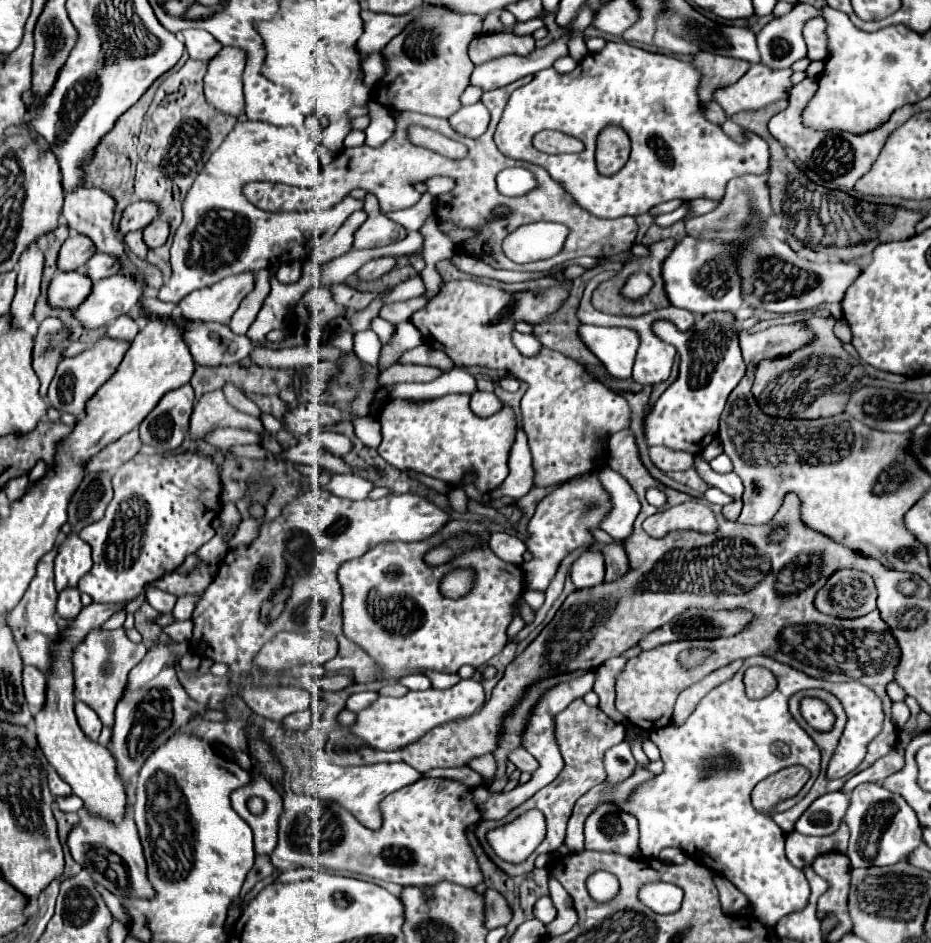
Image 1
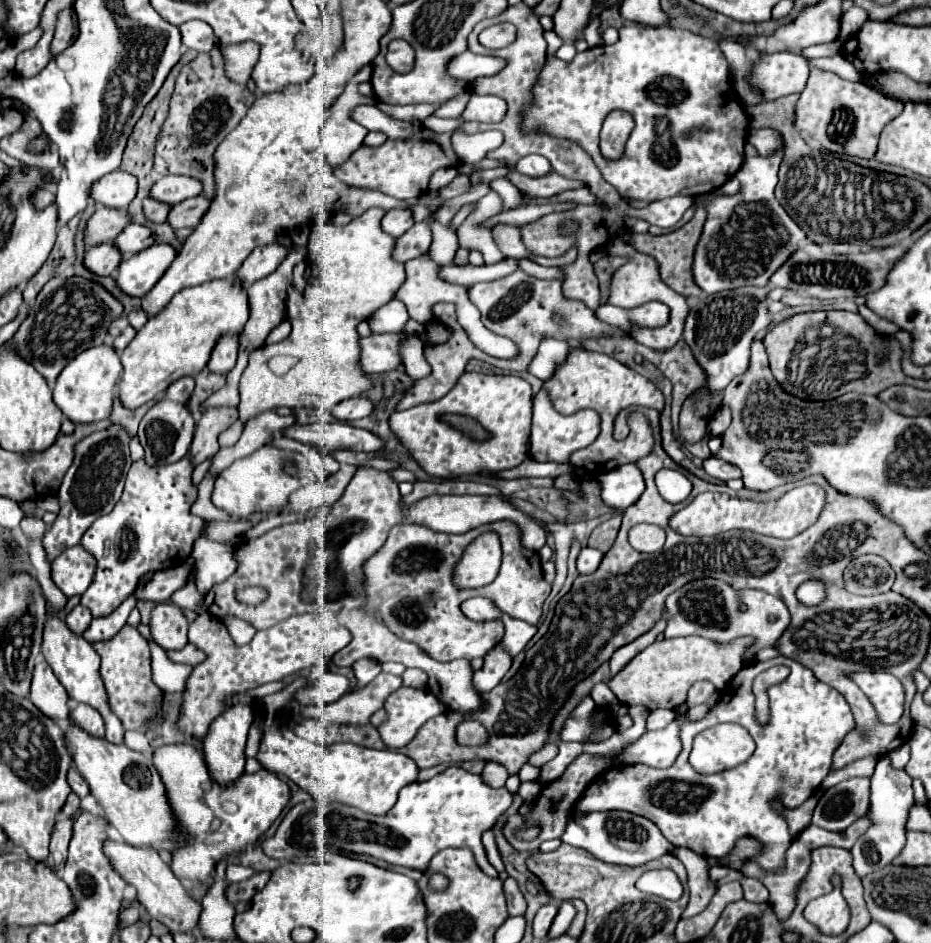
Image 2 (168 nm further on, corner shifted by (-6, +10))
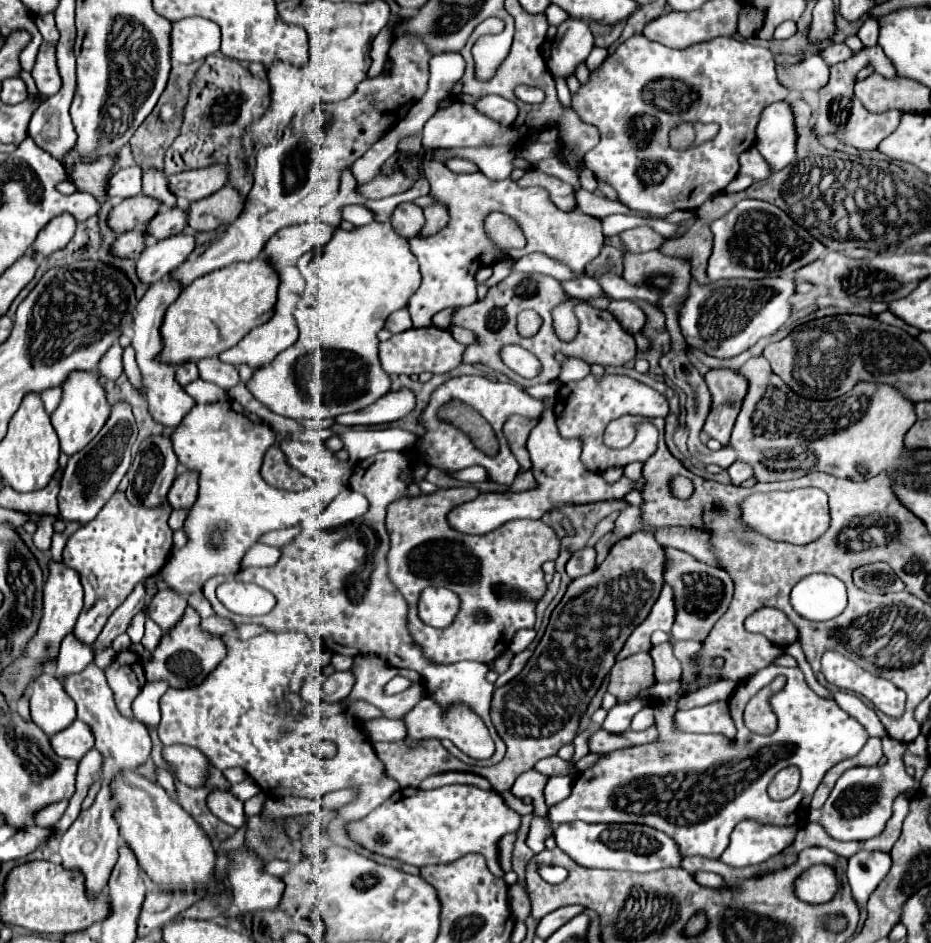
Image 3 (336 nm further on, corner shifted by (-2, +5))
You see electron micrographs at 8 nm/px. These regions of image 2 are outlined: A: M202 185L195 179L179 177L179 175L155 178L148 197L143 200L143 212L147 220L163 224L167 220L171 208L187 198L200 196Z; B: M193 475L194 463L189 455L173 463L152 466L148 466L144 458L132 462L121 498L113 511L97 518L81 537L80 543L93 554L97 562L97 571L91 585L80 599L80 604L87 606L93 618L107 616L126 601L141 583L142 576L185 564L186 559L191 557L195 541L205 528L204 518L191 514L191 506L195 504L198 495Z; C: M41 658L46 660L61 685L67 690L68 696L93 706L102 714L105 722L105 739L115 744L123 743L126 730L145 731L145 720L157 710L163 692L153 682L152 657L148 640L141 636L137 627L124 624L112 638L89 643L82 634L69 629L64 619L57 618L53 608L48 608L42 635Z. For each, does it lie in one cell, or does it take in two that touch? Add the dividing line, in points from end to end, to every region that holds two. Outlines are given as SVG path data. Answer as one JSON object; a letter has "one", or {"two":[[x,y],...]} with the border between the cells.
{"A":{"two":[[148,197],[160,201],[172,206]]},"B":"one","C":{"two":[[92,643],[92,648],[99,656],[98,674],[107,705],[125,730]]}}

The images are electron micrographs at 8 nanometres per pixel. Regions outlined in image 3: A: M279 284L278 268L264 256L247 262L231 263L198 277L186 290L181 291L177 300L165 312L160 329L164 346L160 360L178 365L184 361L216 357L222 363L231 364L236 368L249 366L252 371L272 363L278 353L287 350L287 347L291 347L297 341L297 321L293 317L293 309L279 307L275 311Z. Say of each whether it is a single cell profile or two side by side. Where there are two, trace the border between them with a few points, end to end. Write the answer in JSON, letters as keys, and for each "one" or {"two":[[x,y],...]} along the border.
{"A":{"two":[[275,311],[265,322],[251,329],[236,343],[215,356]]}}

